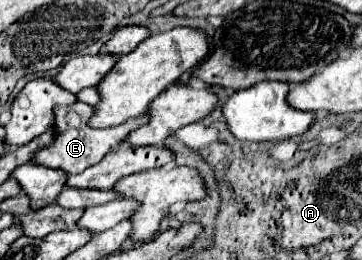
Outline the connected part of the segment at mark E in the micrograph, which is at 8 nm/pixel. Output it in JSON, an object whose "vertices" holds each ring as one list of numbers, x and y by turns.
{"vertices":[[77,101,69,107,55,107,53,115,55,115,55,125,53,125,55,127,55,141,53,141,53,145,37,151,31,159,31,163,51,167,51,169,61,169,65,173,79,173,79,171,85,171,87,167,99,163,99,159,103,159,105,153,109,153,119,143,123,143,125,135,129,135,135,127,139,127,147,121,147,115,143,115,143,117,129,119,129,121,115,125,115,127,89,129,87,119,91,117,91,105,81,103,81,101]]}

